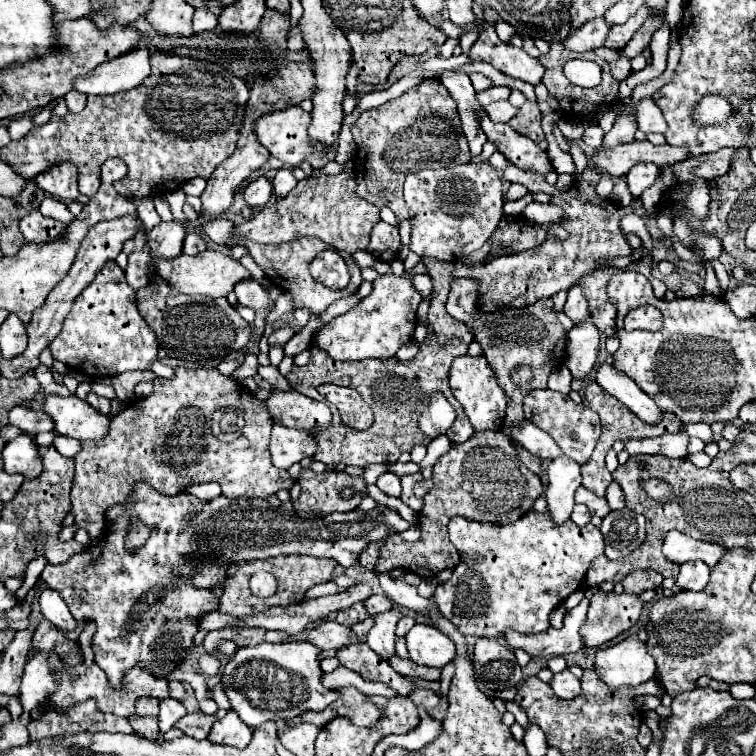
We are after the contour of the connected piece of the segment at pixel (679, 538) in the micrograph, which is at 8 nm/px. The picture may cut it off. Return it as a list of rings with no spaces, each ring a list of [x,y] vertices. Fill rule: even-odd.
[[[671,530],[665,536],[662,553],[667,560],[675,564],[683,564],[687,560],[703,560],[707,566],[715,566],[723,554],[723,548],[715,542],[695,540],[685,532]]]

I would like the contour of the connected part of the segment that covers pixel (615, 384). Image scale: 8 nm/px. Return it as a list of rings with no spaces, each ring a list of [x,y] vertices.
[[[611,364],[599,366],[597,384],[605,392],[615,396],[619,402],[623,402],[633,414],[637,414],[647,424],[657,424],[661,420],[663,412],[657,408],[657,404],[643,390],[639,390],[639,386],[629,376],[623,376]]]

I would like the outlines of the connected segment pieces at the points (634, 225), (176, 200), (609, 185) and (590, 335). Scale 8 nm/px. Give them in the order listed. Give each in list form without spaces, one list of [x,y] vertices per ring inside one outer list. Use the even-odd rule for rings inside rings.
[[[625,214],[625,216],[621,218],[621,230],[623,230],[623,232],[633,232],[633,234],[637,234],[647,248],[653,246],[653,240],[651,240],[651,236],[649,236],[649,232],[647,232],[647,228],[645,228],[645,222],[643,222],[643,218],[639,218],[637,214]]]
[[[177,188],[177,190],[173,190],[173,192],[166,194],[166,199],[170,205],[174,220],[179,220],[179,222],[185,224],[187,220],[183,212],[183,206],[186,203],[186,195],[184,191],[181,188]]]
[[[603,174],[602,179],[598,183],[596,188],[596,192],[599,196],[608,198],[613,190],[615,181],[611,176],[607,176],[607,174]]]
[[[589,316],[583,322],[577,322],[569,330],[569,340],[567,340],[567,368],[575,378],[585,378],[589,376],[591,368],[597,362],[599,350],[601,350],[601,332],[595,326],[593,318]]]

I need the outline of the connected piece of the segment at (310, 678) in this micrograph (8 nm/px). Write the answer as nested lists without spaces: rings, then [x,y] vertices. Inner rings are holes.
[[[261,642],[257,646],[239,648],[225,664],[225,668],[221,668],[221,686],[225,686],[231,708],[251,728],[257,728],[269,720],[285,720],[297,716],[297,712],[323,710],[337,698],[337,694],[327,694],[319,682],[323,674],[317,662],[319,652],[321,650],[309,642]],[[269,664],[285,672],[287,680],[269,680]]]

